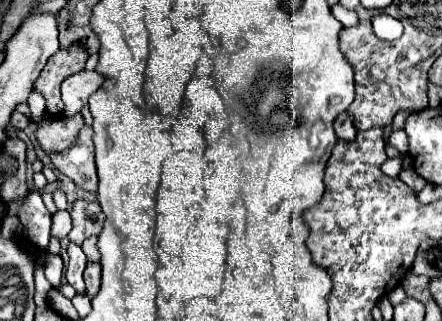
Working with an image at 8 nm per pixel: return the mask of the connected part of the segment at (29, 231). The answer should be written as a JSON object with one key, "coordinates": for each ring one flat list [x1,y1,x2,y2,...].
{"coordinates":[[30,192,26,200,20,204,18,214,22,226,24,226,24,238,32,242,36,248,46,248,50,240,50,212,46,210,40,192]]}

